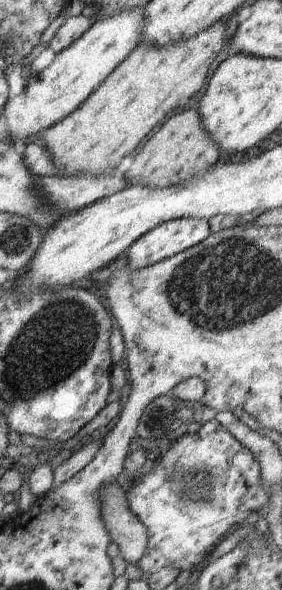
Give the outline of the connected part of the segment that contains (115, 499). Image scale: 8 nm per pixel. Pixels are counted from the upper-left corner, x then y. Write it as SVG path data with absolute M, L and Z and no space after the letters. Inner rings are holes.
M116 482L100 490L100 514L111 542L118 545L119 556L135 564L146 554L148 532L146 526L130 512L126 491Z

